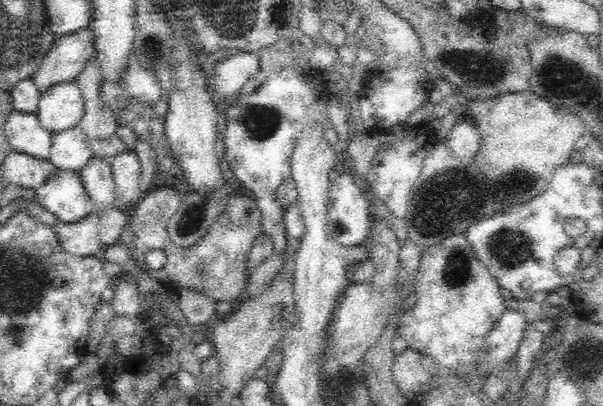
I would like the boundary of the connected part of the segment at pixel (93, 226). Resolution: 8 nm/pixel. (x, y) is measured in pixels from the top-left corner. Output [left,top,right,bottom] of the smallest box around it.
[53,212,103,257]

